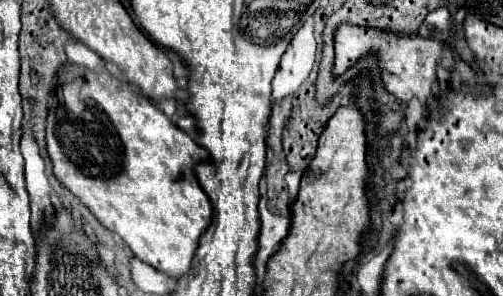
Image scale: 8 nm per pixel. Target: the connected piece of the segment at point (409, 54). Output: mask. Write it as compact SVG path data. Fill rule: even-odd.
M342 24L334 30L334 70L332 70L334 76L344 74L366 54L376 56L378 70L382 74L380 78L382 86L402 102L410 102L412 98L418 98L422 104L428 102L428 98L432 96L432 84L436 82L436 62L440 62L448 72L456 70L460 78L468 84L480 82L474 70L466 66L464 62L456 62L450 48L442 46L438 40L422 38L418 34L398 36L392 32L378 30L378 28L362 28L362 26L352 26L352 24Z

